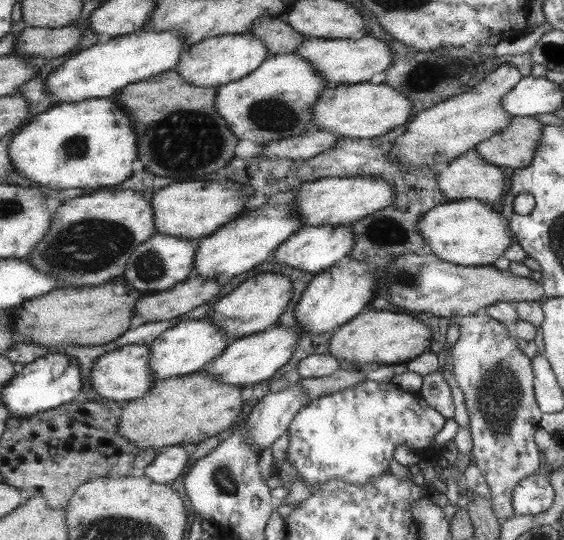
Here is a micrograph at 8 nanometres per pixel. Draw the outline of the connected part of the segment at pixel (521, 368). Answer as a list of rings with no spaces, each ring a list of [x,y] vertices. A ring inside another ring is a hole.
[[[481,309],[473,315],[461,317],[459,323],[459,338],[451,346],[448,359],[452,362],[452,374],[462,392],[465,409],[469,420],[472,449],[475,465],[484,477],[488,489],[490,489],[490,508],[494,511],[498,524],[502,520],[514,516],[511,505],[511,495],[516,484],[537,470],[540,464],[539,449],[532,436],[538,428],[541,411],[534,402],[534,386],[532,386],[532,370],[530,370],[530,358],[526,358],[516,342],[508,335],[503,323],[485,314]]]

